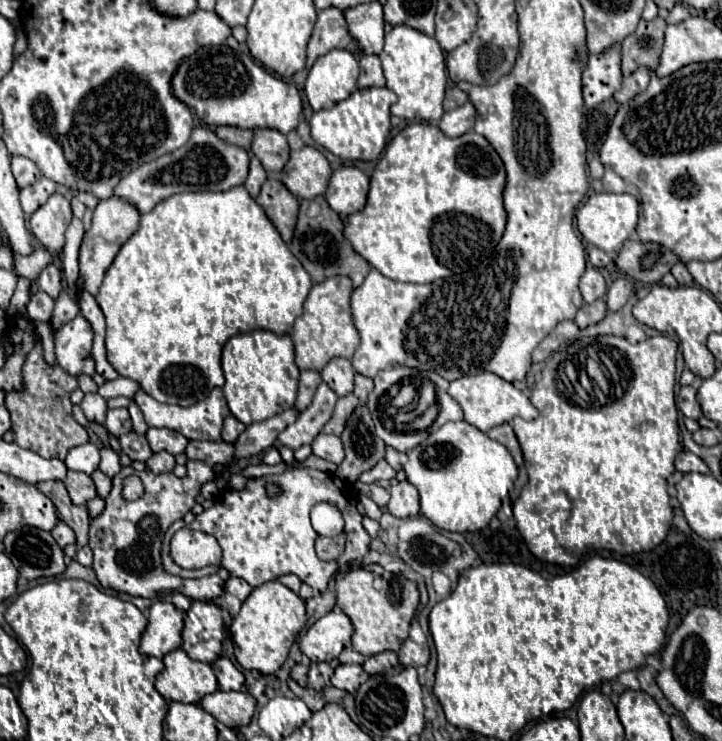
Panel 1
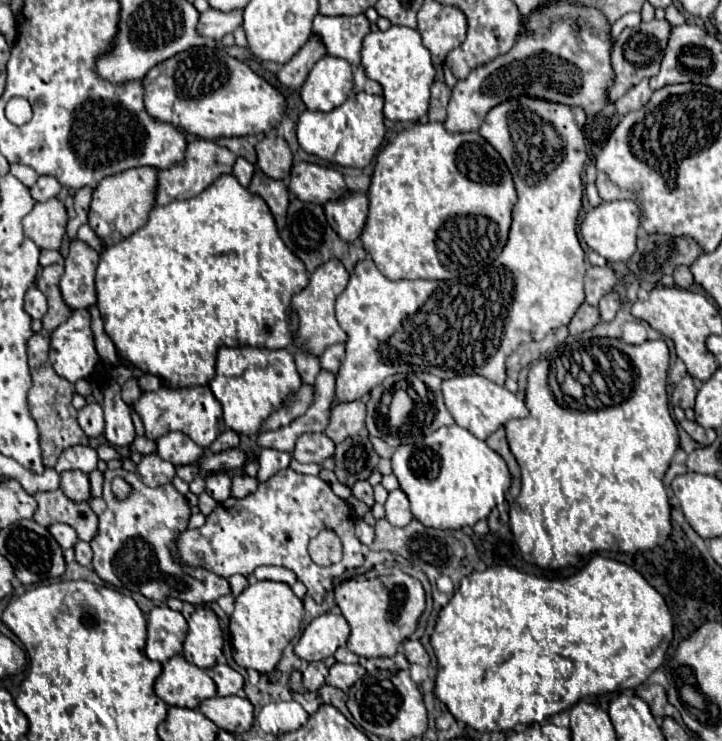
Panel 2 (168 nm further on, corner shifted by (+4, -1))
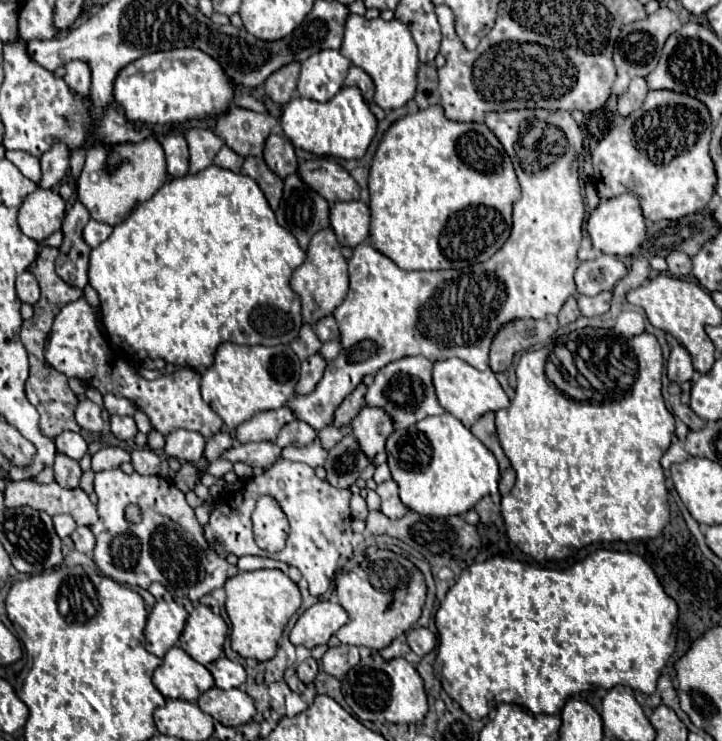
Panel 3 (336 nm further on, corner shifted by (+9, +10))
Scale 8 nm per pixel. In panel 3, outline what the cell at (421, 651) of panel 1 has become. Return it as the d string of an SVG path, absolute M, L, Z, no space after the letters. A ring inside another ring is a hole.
M425 627L411 629L411 631L407 633L407 645L409 645L419 657L423 657L423 655L427 655L427 653L435 647L435 635L433 635L429 629L425 629Z

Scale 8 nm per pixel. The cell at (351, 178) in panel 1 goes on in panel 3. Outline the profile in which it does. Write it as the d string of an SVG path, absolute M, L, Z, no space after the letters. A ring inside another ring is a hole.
M361 199L333 203L329 219L341 245L357 247L369 237L369 205Z

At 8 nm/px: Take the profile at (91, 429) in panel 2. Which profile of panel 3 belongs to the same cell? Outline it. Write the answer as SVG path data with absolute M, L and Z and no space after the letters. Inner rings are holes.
M85 399L85 401L81 401L81 403L77 405L77 409L75 409L75 419L77 419L77 423L79 423L83 429L89 429L89 431L101 431L101 427L103 427L101 409L99 409L93 401L89 401L89 399Z

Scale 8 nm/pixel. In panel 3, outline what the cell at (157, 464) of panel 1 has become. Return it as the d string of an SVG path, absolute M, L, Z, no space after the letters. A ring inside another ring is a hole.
M149 447L133 449L131 451L131 465L141 475L159 475L161 473L161 457Z

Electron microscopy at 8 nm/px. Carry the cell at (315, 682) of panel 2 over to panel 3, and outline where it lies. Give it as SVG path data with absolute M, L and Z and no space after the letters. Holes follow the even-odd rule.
M309 657L309 659L305 659L303 663L299 663L299 665L297 665L297 677L299 677L305 685L313 683L313 679L317 677L317 661L315 661L313 657Z

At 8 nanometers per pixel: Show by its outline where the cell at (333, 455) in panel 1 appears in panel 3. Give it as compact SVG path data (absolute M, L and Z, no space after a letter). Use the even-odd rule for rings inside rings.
M291 421L279 431L275 443L279 447L287 447L287 445L305 447L305 445L313 443L315 439L317 439L317 431L315 429L309 429L309 425L305 425L303 421Z

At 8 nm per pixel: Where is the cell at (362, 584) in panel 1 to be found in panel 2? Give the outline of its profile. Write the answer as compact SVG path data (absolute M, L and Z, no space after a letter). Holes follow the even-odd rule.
M372 568L358 580L346 580L334 588L336 604L350 624L348 650L356 656L394 656L402 640L414 634L418 618L426 608L422 584L398 568Z

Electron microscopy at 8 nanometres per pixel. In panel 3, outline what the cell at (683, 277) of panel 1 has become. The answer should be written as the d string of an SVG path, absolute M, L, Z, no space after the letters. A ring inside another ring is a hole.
M681 251L669 253L667 265L669 265L669 273L675 277L687 277L691 273L691 259Z

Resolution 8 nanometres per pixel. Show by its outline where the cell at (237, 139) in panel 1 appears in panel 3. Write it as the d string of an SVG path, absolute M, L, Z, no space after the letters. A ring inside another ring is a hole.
M233 105L223 117L217 119L215 133L241 157L259 157L263 143L275 125L277 119L273 115L261 115Z

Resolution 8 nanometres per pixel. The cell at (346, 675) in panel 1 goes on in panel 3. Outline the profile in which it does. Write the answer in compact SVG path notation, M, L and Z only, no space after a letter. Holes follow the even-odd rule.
M345 646L331 647L321 663L323 663L323 671L337 677L337 679L342 679L347 672L355 667L360 661L359 651L353 649L348 650L348 654L345 653Z

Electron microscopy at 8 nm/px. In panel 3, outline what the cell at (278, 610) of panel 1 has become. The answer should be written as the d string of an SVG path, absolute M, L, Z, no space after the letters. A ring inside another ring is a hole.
M279 569L239 571L225 583L227 615L231 621L231 647L241 657L269 661L277 653L277 641L283 635L291 615L301 607L299 587Z

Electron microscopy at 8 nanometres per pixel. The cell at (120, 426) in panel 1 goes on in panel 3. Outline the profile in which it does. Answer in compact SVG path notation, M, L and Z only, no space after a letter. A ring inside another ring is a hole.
M111 415L109 423L111 423L111 433L121 441L133 441L133 437L137 435L137 427L135 427L133 417Z

